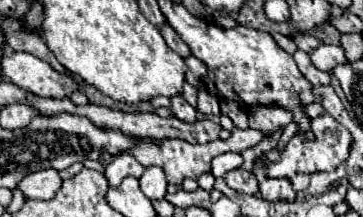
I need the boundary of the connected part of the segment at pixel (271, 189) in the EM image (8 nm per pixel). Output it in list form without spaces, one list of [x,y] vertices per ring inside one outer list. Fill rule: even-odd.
[[[264,179],[260,183],[260,197],[266,201],[294,201],[296,193],[288,179]]]

